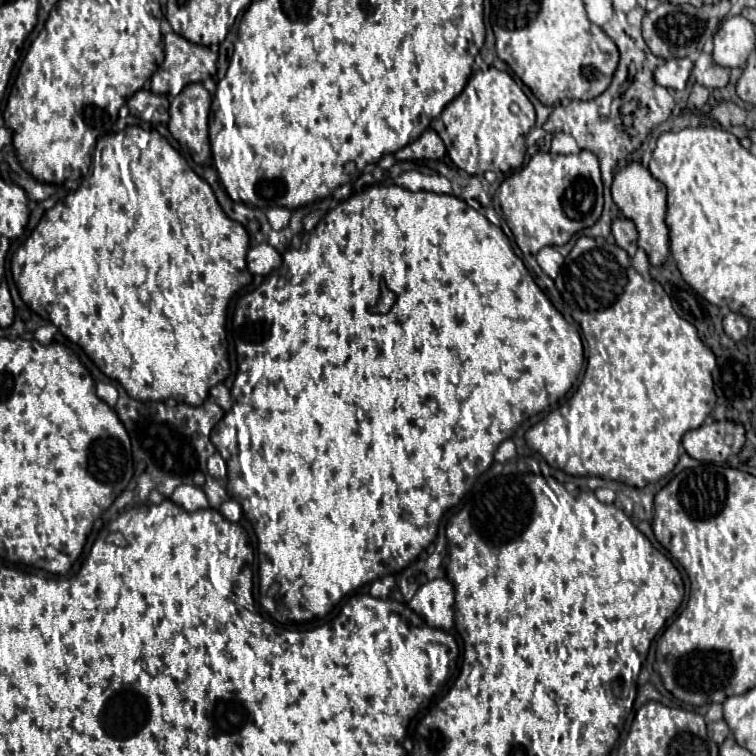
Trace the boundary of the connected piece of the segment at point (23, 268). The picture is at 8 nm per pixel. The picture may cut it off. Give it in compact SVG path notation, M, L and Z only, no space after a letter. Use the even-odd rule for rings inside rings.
M129 126L125 130L107 134L101 137L95 146L93 164L91 164L91 176L85 178L75 192L71 192L65 200L57 202L51 210L47 210L33 230L33 234L27 238L27 242L13 254L11 258L11 274L15 278L15 284L19 288L19 294L27 306L31 306L33 312L37 312L41 318L53 322L71 342L79 344L85 354L99 366L99 370L109 376L111 380L117 380L131 398L137 400L167 400L173 398L177 402L199 406L209 396L209 388L213 384L223 382L231 389L238 371L235 340L227 337L227 350L223 344L225 334L225 322L227 322L227 306L229 300L239 292L243 286L251 282L251 274L247 270L247 256L249 250L249 234L239 224L233 222L219 206L211 186L199 178L189 164L183 160L183 156L157 132L157 130L144 130L139 126Z

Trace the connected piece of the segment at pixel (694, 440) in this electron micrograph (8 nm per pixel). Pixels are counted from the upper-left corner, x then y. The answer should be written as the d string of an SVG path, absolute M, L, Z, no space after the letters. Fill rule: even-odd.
M709 422L683 436L685 452L695 460L725 462L731 454L739 454L745 442L743 426L731 422Z

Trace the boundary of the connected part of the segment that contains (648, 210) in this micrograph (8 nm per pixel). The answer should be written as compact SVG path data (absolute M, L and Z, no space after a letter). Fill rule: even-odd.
M631 162L625 166L625 170L615 174L611 192L621 214L635 224L639 234L637 246L647 252L651 266L663 266L669 258L669 228L665 224L665 196L667 196L665 186L657 182L649 174L649 170L643 168L639 162Z

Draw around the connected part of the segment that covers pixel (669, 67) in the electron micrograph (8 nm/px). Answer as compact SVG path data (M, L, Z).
M671 58L655 70L655 82L665 88L683 90L687 86L693 62L689 58Z

